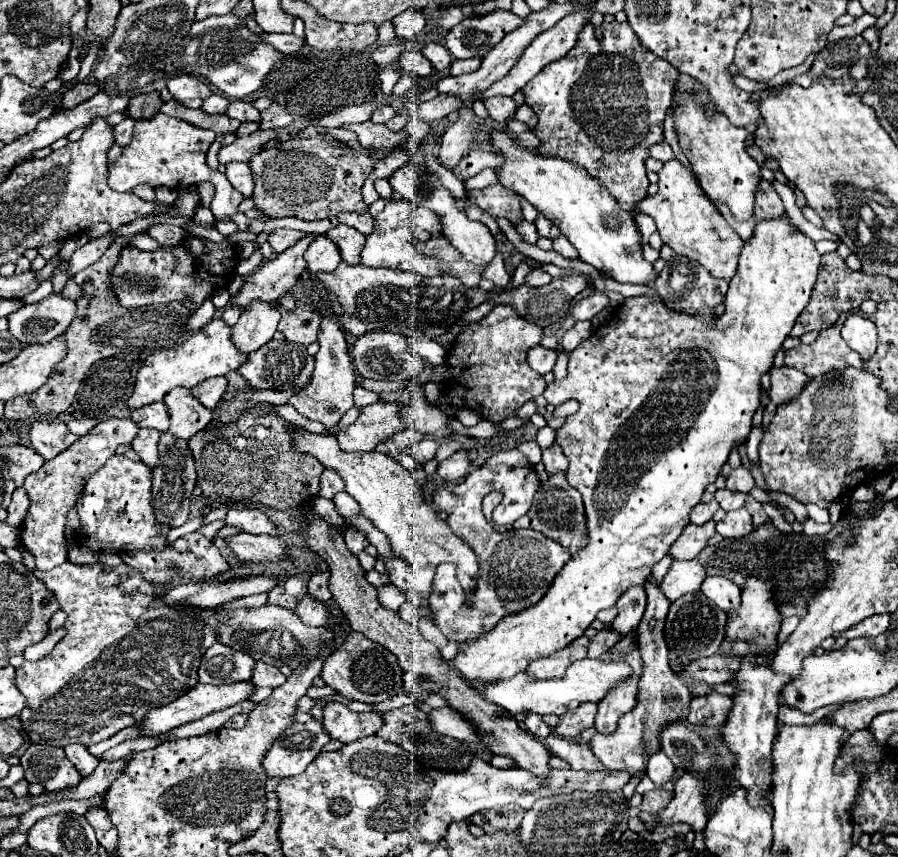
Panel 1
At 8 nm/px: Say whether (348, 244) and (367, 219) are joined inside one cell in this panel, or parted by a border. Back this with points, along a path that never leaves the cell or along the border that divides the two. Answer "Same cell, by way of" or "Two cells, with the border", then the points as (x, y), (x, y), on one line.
Two cells, with the border (340, 223), (346, 224), (347, 226), (351, 226), (351, 228), (355, 228), (357, 232), (360, 232), (361, 234), (363, 234), (363, 236), (366, 237)

